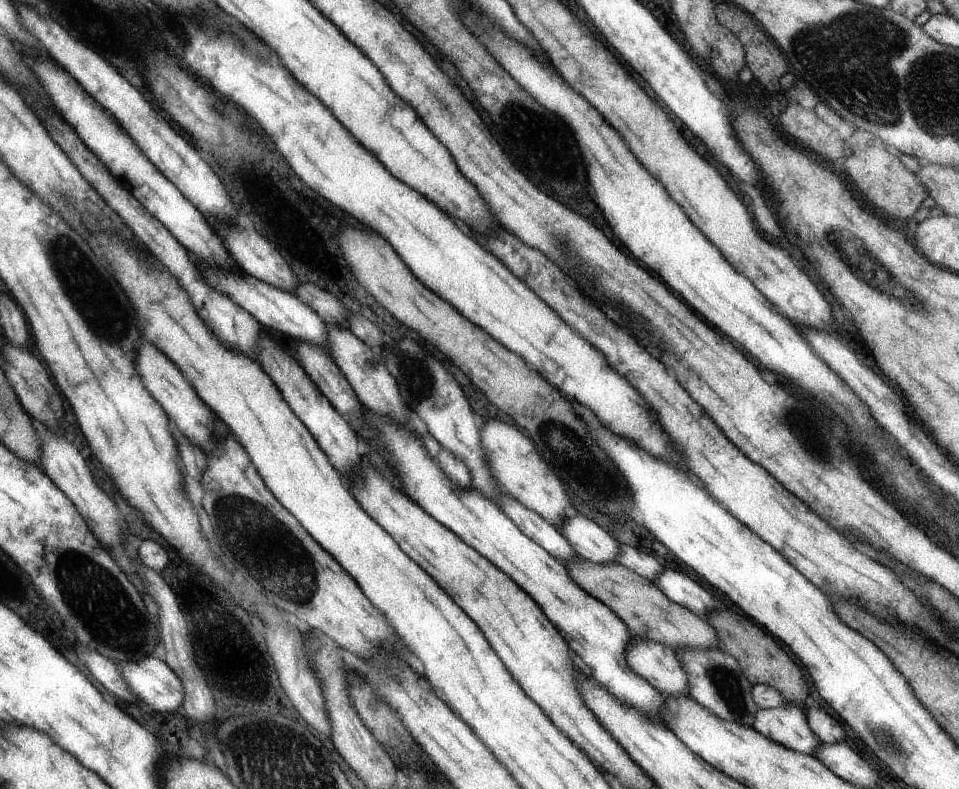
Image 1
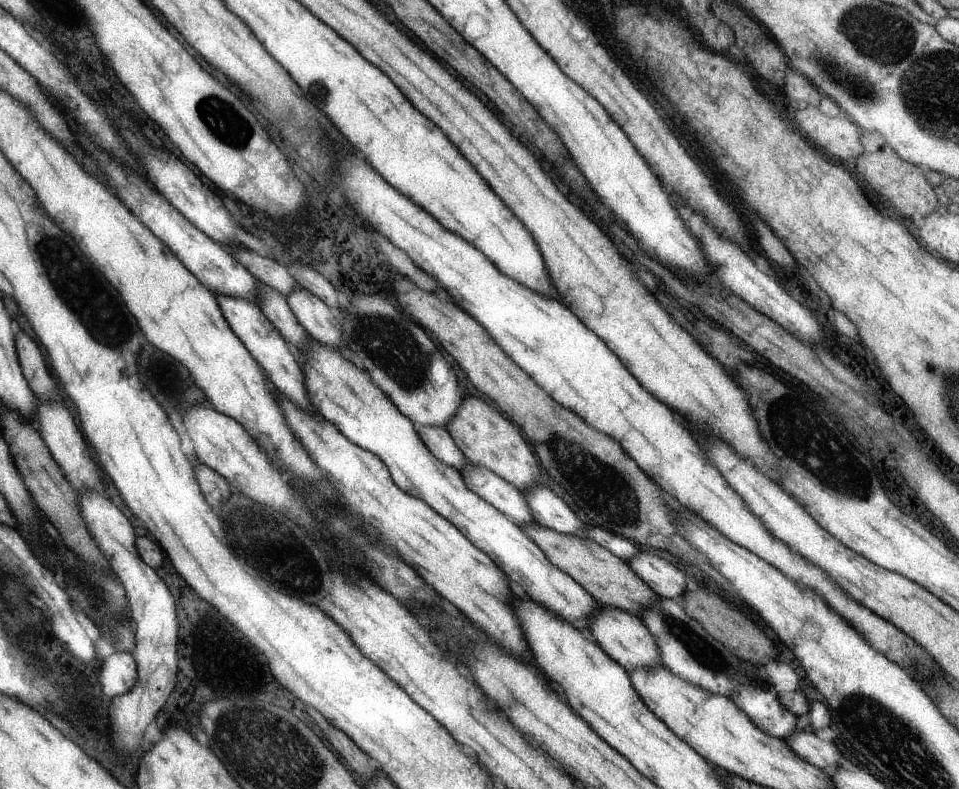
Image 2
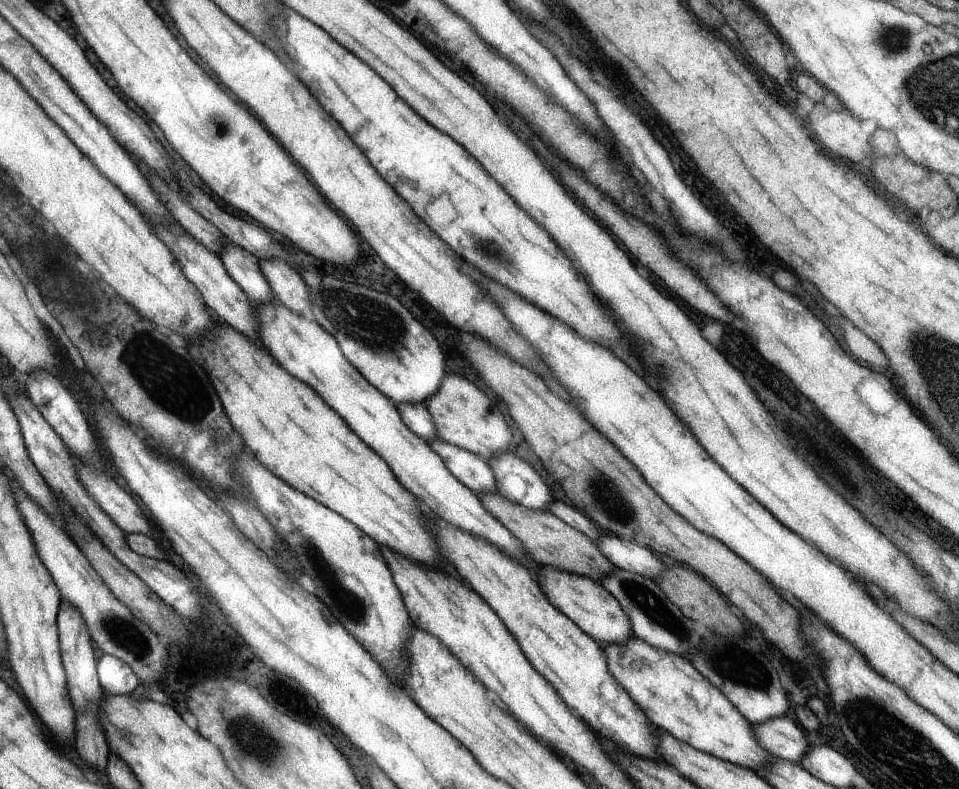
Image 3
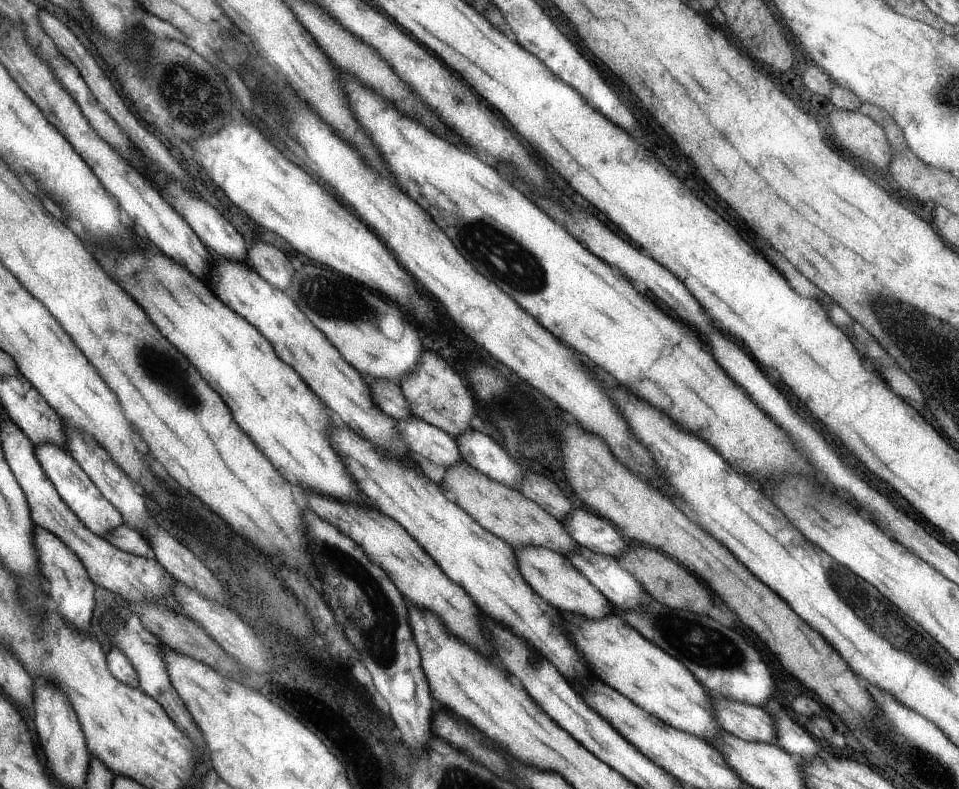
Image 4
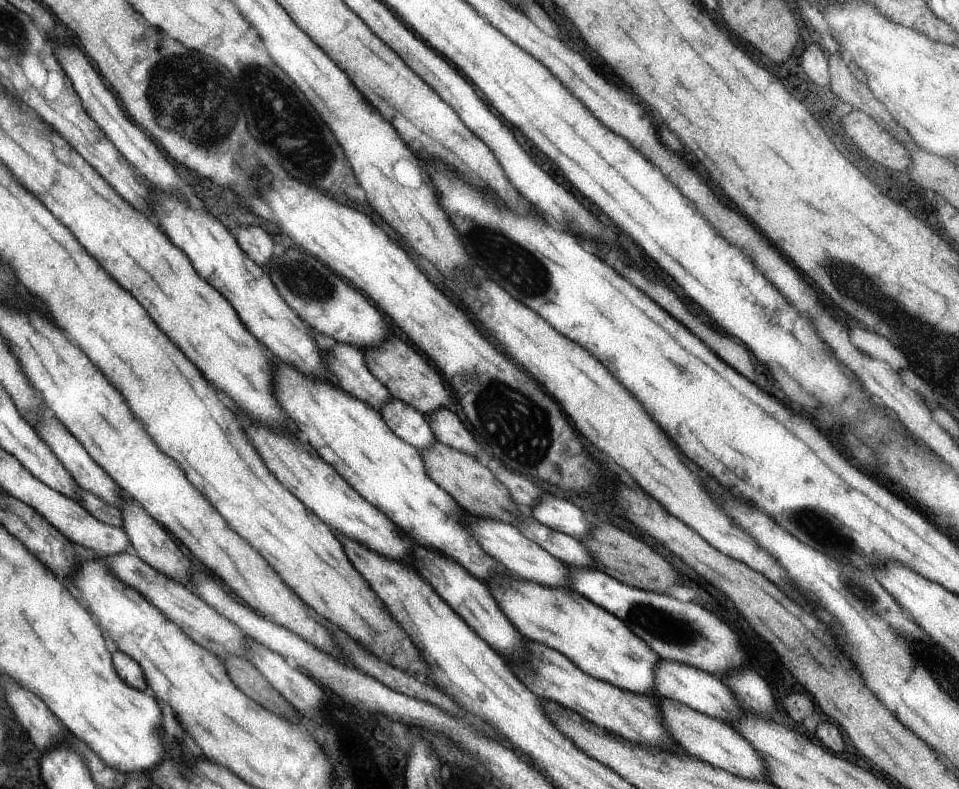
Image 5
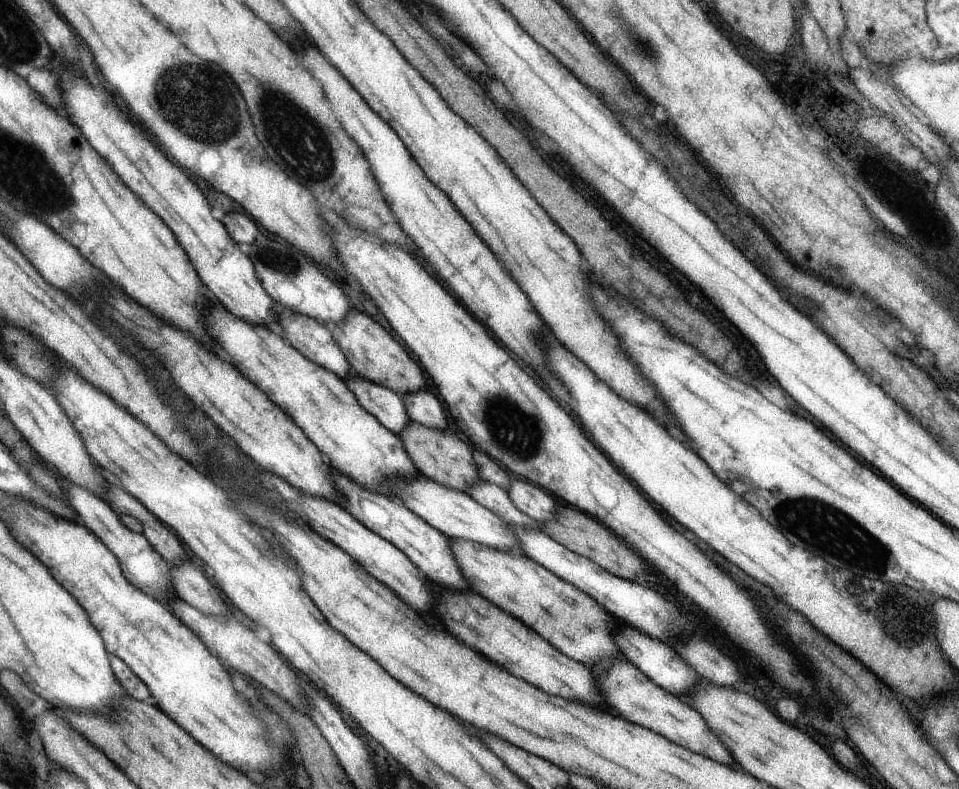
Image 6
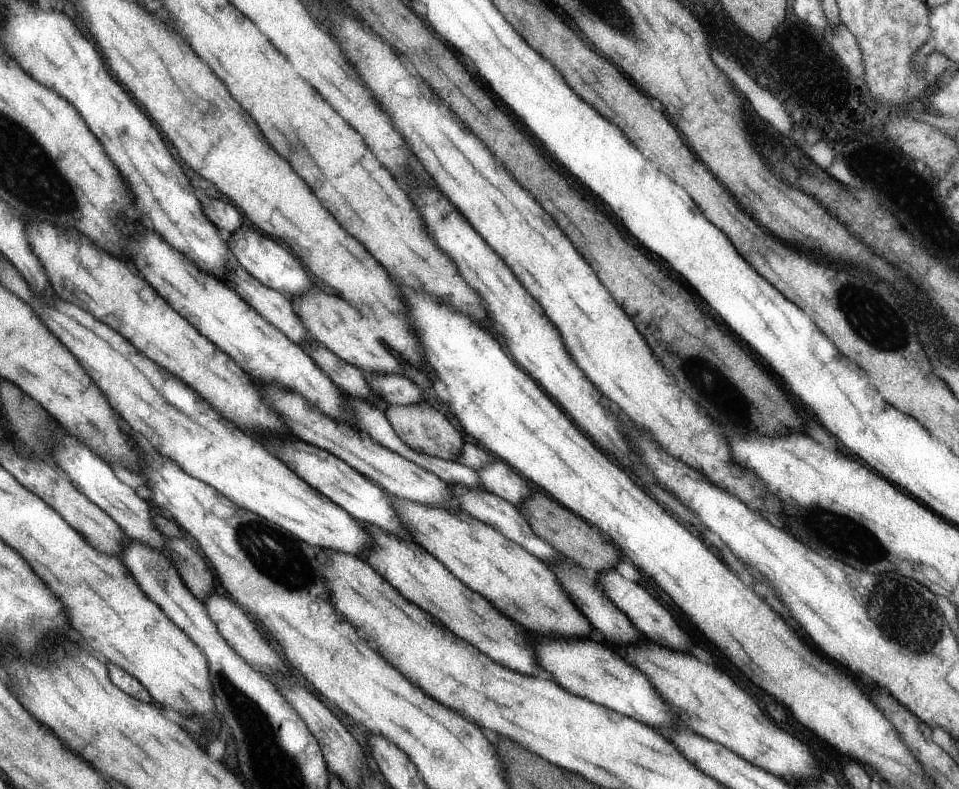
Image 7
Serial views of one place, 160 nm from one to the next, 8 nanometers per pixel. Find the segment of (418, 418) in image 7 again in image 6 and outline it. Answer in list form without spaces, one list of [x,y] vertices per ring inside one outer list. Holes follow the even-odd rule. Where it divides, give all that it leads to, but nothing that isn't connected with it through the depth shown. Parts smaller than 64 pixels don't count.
[[[410,421],[408,426],[398,435],[402,444],[409,453],[409,457],[416,464],[418,472],[432,478],[454,490],[464,491],[476,481],[479,481],[476,463],[472,458],[470,446],[462,442],[456,434],[448,429],[437,429],[426,426],[424,423]]]

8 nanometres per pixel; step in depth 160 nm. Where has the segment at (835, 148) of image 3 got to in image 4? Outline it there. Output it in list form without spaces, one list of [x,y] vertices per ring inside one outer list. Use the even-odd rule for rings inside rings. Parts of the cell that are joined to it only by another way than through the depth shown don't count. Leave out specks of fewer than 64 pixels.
[[[838,108],[830,112],[828,122],[836,144],[848,148],[852,154],[878,168],[889,168],[893,150],[878,122],[864,113]]]

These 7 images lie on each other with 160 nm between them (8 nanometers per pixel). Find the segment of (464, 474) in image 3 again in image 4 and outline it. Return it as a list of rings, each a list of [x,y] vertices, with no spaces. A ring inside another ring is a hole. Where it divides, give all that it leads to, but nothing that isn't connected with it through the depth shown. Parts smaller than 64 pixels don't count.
[[[414,415],[404,420],[394,420],[397,422],[399,433],[412,453],[421,454],[424,458],[429,458],[446,469],[464,461],[455,438],[447,432]]]

